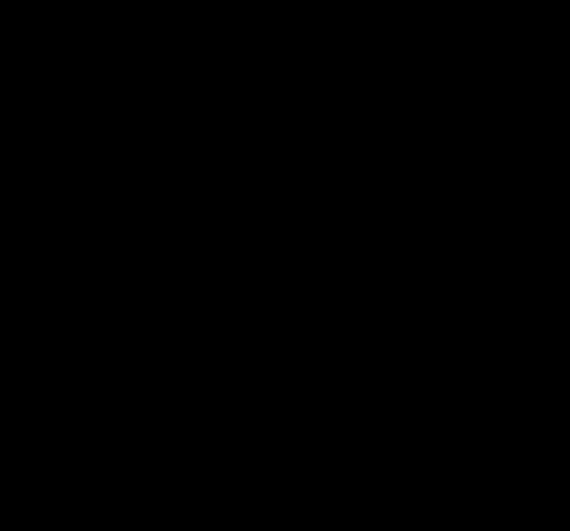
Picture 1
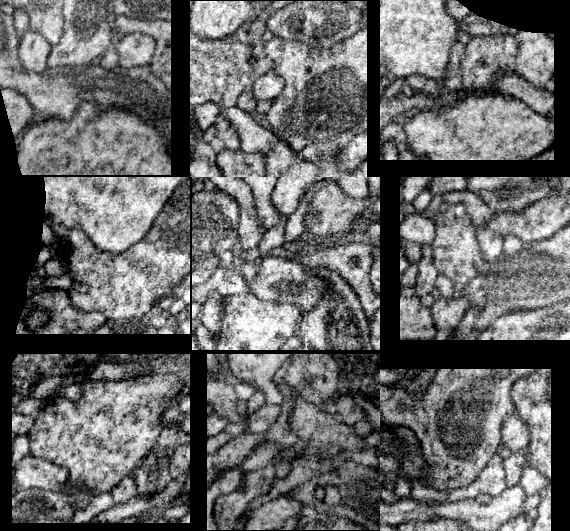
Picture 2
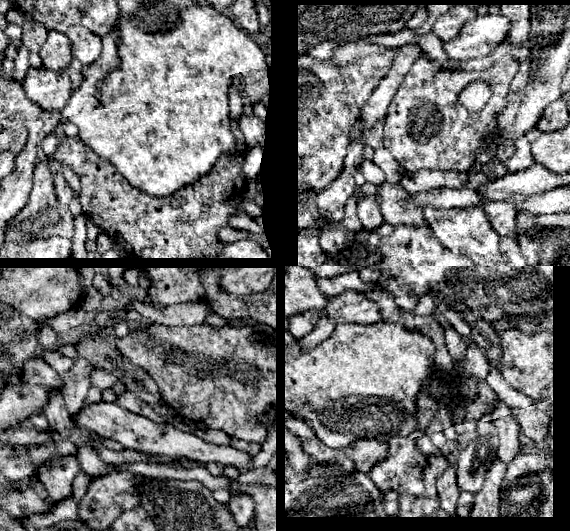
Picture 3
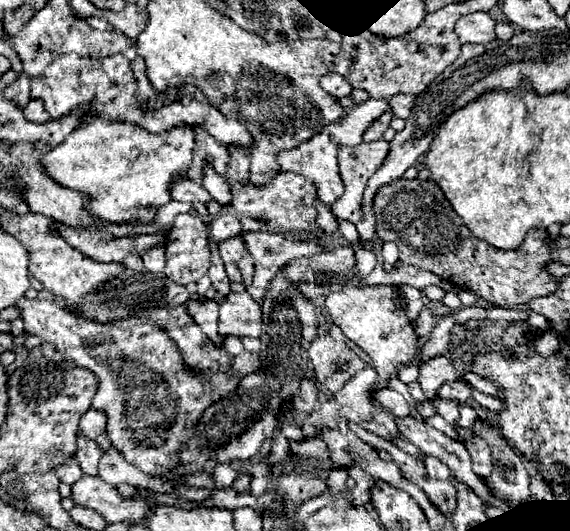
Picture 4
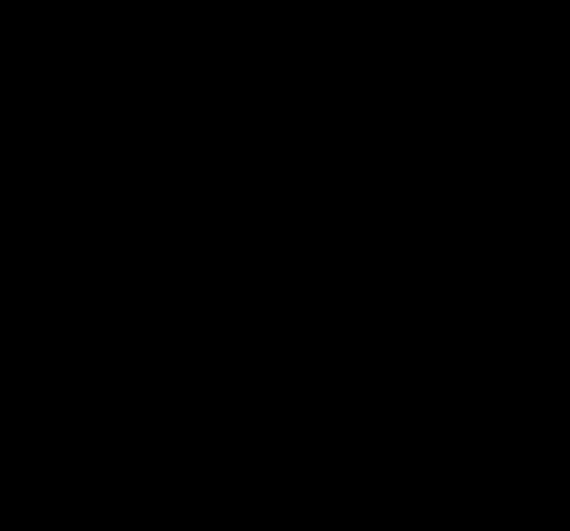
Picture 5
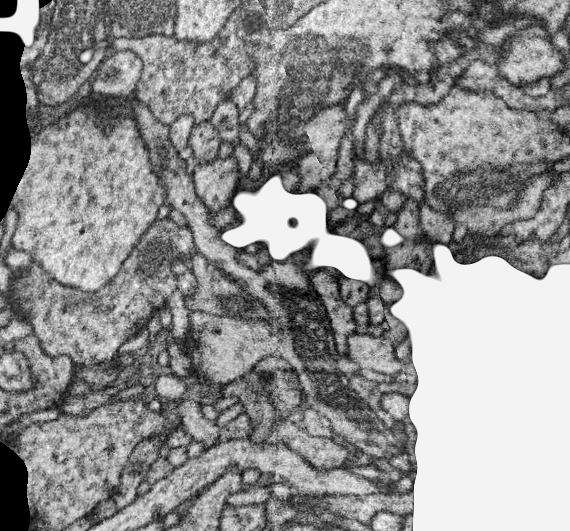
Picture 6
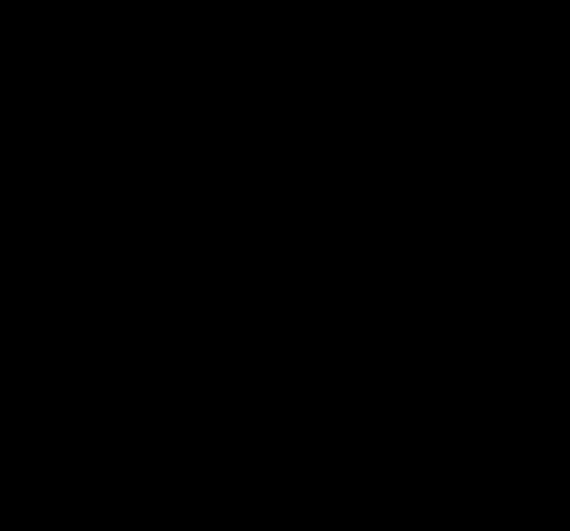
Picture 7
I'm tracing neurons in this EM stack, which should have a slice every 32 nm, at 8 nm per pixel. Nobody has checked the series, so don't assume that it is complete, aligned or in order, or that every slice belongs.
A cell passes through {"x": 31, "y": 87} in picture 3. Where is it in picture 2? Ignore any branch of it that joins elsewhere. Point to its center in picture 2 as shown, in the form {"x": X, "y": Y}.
{"x": 244, "y": 173}

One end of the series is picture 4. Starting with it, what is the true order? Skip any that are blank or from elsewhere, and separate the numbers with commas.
4, 2, 6, 3

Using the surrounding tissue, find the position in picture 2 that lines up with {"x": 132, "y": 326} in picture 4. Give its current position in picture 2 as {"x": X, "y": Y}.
{"x": 520, "y": 313}

